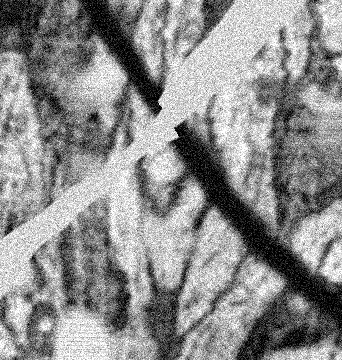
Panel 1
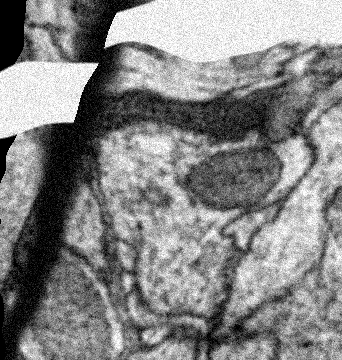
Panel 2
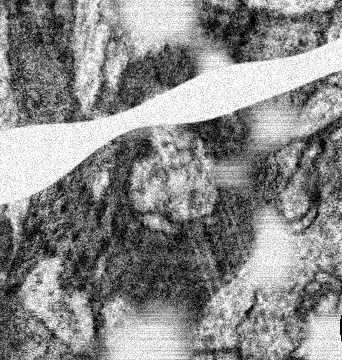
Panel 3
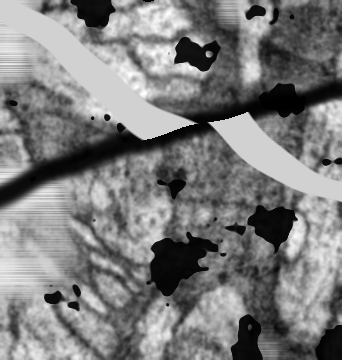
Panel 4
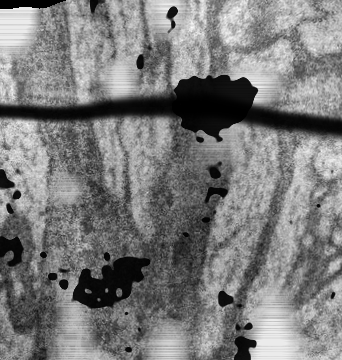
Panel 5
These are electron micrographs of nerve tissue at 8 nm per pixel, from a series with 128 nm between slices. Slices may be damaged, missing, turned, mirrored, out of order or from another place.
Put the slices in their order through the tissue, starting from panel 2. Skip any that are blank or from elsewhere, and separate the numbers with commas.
2, 4, 3, 5, 1

